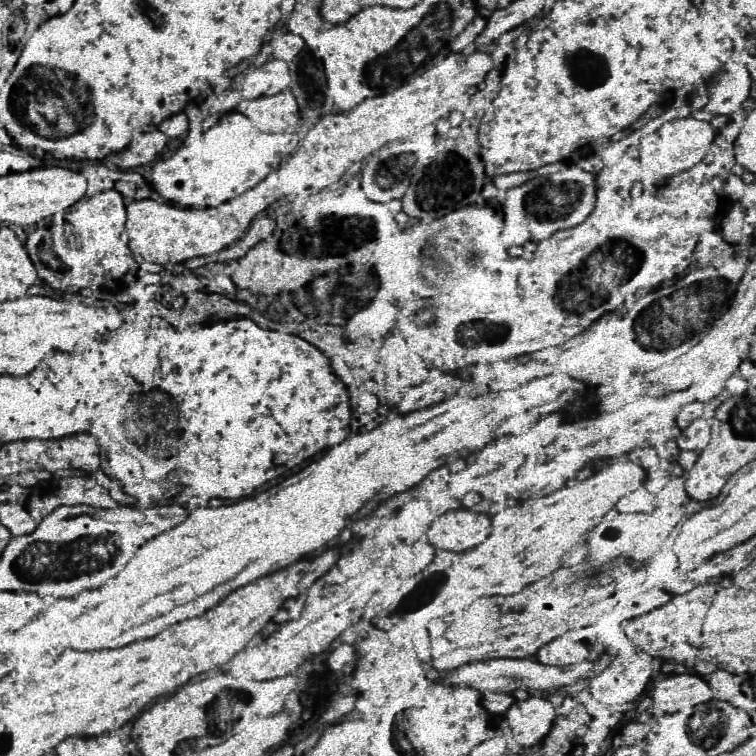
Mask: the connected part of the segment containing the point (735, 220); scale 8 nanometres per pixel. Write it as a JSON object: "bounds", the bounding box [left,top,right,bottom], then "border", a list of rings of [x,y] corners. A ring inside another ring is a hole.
{"bounds":[722,203,744,245],"border":[[[734,203],[730,215],[724,221],[722,227],[722,237],[724,241],[736,245],[742,239],[742,225],[744,225],[744,205],[742,203]]]}

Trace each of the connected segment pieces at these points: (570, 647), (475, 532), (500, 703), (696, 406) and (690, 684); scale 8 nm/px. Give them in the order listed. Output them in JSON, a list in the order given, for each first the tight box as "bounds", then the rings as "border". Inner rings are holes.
[{"bounds":[540,637,588,665],"border":[[[560,637],[540,649],[540,661],[546,665],[572,665],[582,661],[586,651],[588,649],[582,643],[574,643],[568,637]]]},{"bounds":[428,509,490,553],"border":[[[456,509],[440,515],[428,529],[428,541],[438,549],[454,553],[480,545],[490,535],[490,517],[470,509]]]},{"bounds":[484,693,512,715],"border":[[[492,693],[492,701],[484,701],[484,707],[490,715],[502,715],[510,705],[512,705],[512,697],[502,693]]]},{"bounds":[678,403,706,429],"border":[[[688,403],[688,405],[684,405],[678,413],[678,427],[686,429],[694,419],[704,415],[704,409],[706,409],[706,403]]]},{"bounds":[637,673,712,714],"border":[[[674,673],[672,675],[663,676],[656,680],[651,689],[649,689],[644,697],[637,705],[637,711],[639,713],[646,712],[653,709],[655,706],[660,713],[672,714],[680,709],[686,709],[686,707],[696,707],[700,703],[708,703],[712,701],[712,689],[708,687],[708,681],[702,679],[700,675],[694,675],[694,673]]]}]

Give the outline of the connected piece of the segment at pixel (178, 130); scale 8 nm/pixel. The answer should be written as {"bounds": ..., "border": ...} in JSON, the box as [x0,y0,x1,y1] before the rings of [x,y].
{"bounds":[160,113,188,137],"border":[[[180,113],[180,115],[174,115],[174,117],[166,119],[166,121],[160,125],[160,129],[162,129],[164,133],[168,133],[170,137],[176,137],[176,135],[182,135],[182,133],[188,129],[188,121],[186,121],[184,113]]]}

